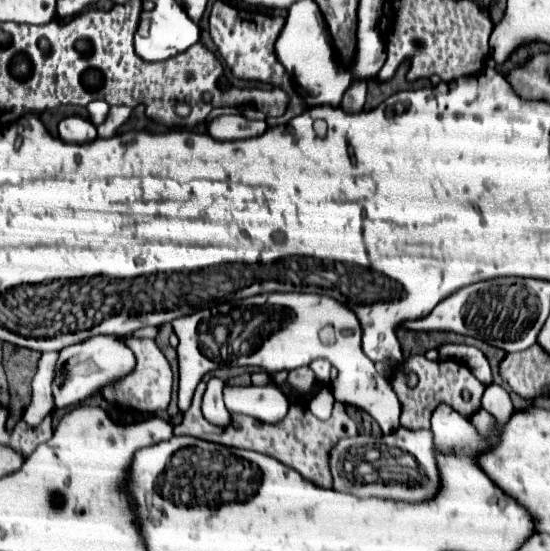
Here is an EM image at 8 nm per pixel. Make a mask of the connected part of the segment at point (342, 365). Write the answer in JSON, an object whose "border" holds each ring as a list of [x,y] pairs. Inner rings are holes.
{"border":[[[262,293],[256,297],[248,297],[244,301],[230,301],[222,303],[216,309],[204,309],[196,311],[188,317],[180,317],[178,321],[172,323],[180,343],[176,347],[178,351],[178,365],[180,365],[180,389],[178,389],[178,407],[184,413],[190,403],[192,403],[192,393],[200,379],[218,367],[228,367],[228,365],[254,365],[262,367],[268,375],[278,373],[278,371],[290,371],[302,365],[310,365],[314,359],[324,357],[328,359],[336,369],[338,369],[338,381],[334,387],[334,397],[342,403],[352,403],[366,413],[370,413],[382,433],[394,433],[400,427],[400,401],[386,377],[382,377],[375,369],[374,363],[362,353],[360,347],[360,325],[356,321],[356,315],[346,307],[340,305],[332,297],[316,295],[316,293]],[[344,329],[352,329],[354,333],[342,335]]]}

